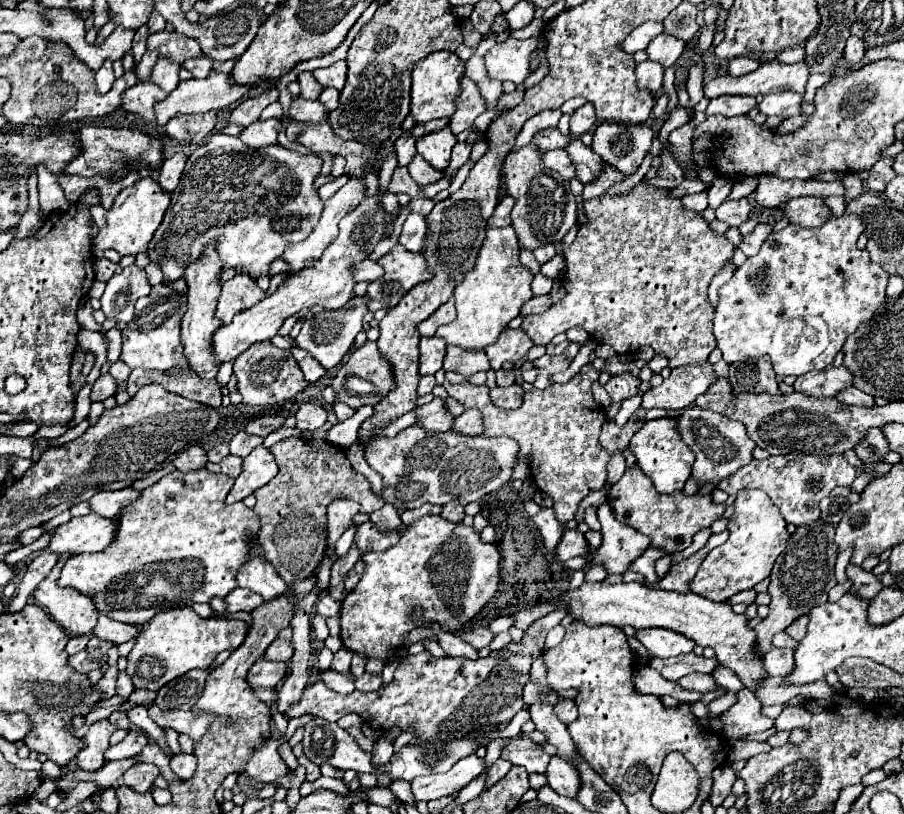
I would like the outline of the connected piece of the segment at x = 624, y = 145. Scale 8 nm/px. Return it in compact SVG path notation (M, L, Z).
M602 122L594 130L592 150L614 164L622 174L634 174L652 144L652 128L646 124Z

